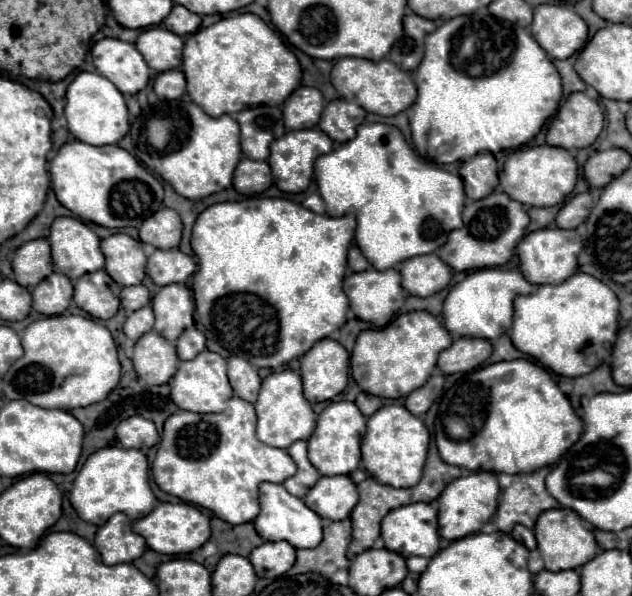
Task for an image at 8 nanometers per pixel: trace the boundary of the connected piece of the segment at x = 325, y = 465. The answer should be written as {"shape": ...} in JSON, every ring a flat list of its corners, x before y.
{"shape":[[331,402,317,418,315,432,307,440,307,452,311,464,325,474,351,474,361,462,361,436,365,434,367,418,353,402]]}

